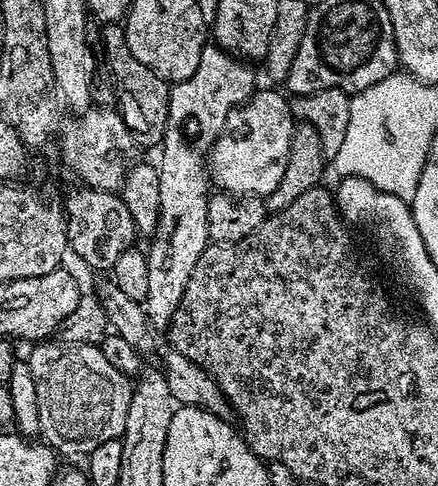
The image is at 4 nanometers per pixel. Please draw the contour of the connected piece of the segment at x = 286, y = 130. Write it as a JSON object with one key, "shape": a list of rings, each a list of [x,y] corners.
{"shape":[[[258,90],[252,99],[229,112],[225,129],[211,152],[211,179],[234,197],[268,197],[283,181],[291,153],[295,120],[291,103],[277,91]]]}

